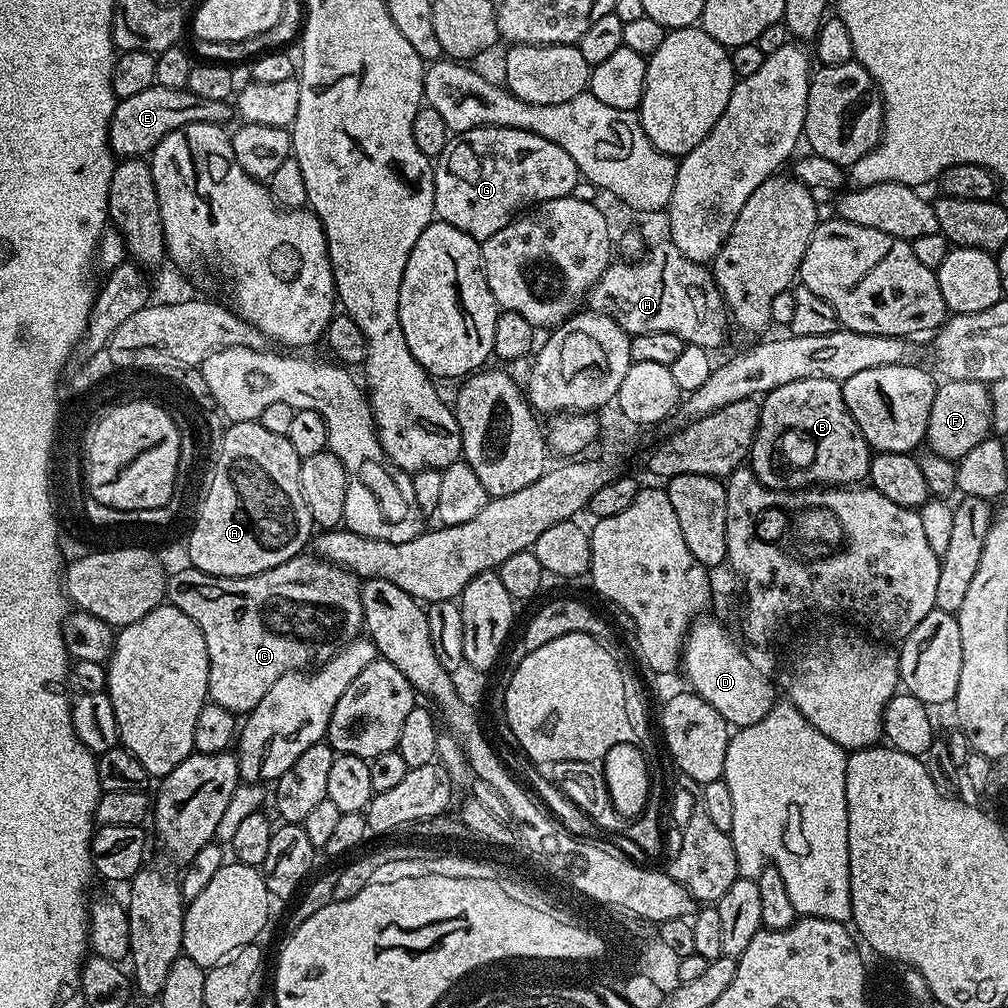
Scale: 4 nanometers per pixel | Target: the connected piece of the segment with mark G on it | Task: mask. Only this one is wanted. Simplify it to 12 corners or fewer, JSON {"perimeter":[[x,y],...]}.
{"perimeter":[[517,128],[455,133],[436,216],[481,242],[573,195],[562,146]]}

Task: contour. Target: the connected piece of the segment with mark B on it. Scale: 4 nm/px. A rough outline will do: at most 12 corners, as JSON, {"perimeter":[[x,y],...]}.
{"perimeter":[[839,380],[763,397],[767,488],[856,486],[873,453]]}

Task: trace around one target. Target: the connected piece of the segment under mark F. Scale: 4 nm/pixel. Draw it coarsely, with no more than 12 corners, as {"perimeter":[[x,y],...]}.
{"perimeter":[[944,380],[926,444],[957,462],[992,432],[982,382]]}

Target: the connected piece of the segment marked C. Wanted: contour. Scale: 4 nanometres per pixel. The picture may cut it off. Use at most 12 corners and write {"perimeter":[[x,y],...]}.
{"perimeter":[[315,554],[167,577],[208,700],[252,712],[361,635],[361,581]]}

